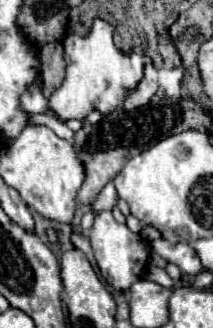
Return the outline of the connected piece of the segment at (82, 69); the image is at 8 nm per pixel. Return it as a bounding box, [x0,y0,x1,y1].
[48,18,144,120]

